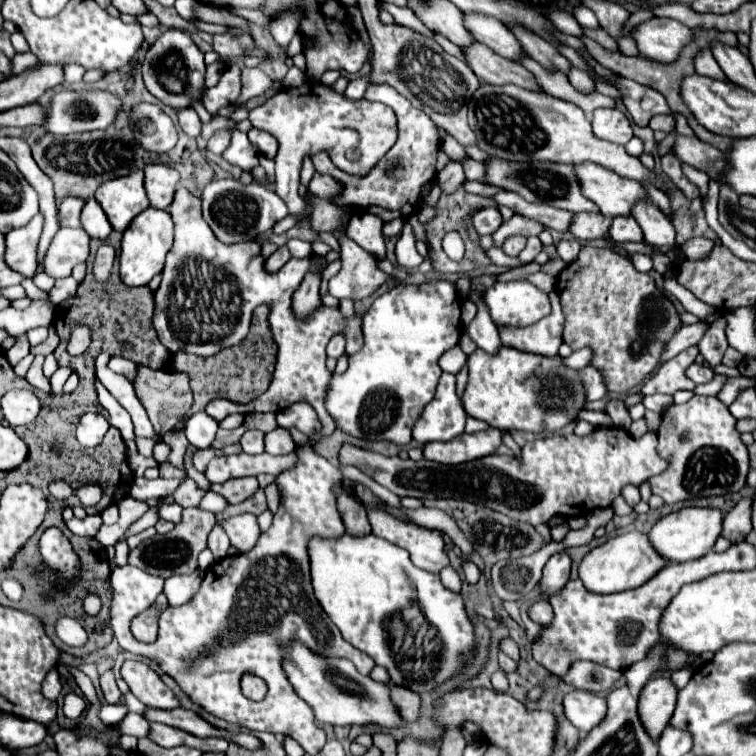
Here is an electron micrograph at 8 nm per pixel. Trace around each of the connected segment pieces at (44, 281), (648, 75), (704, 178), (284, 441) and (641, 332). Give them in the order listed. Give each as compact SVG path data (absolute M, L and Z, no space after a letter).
M39 270L35 276L33 276L33 282L35 282L35 286L39 286L41 290L51 290L53 288L53 284L55 284L55 278L51 278L49 274L45 274L43 270Z
M695 30L695 42L691 42L691 46L687 46L687 50L679 56L679 62L673 62L673 64L659 64L659 62L647 60L647 58L643 58L643 56L611 54L611 52L603 50L597 42L593 42L593 40L591 40L591 38L587 38L587 36L585 36L585 38L581 38L581 40L585 42L585 46L587 46L589 54L591 54L599 64L603 64L605 68L609 68L609 70L613 70L613 72L619 72L619 74L621 74L621 76L625 76L625 78L631 78L631 80L635 80L635 82L641 82L641 84L645 84L645 86L651 86L651 88L659 90L659 92L667 98L669 108L671 108L673 112L679 112L679 114L683 114L683 116L687 118L689 126L695 130L695 134L697 134L697 138L699 138L699 140L707 142L707 144L711 144L711 146L715 146L715 148L719 148L719 150L723 150L723 152L733 148L735 138L731 138L731 136L711 134L707 128L703 128L703 126L695 120L695 116L691 114L691 110L687 108L687 104L681 100L681 82L683 82L683 78L687 78L687 76L695 74L693 60L695 60L695 56L697 56L701 50L711 50L711 48L713 48L713 42L723 42L723 44L727 44L727 46L737 48L737 44L739 44L739 42L737 42L737 34L733 34L733 32L717 32L717 30Z
M681 162L681 168L687 178L699 188L700 196L706 196L708 193L708 182L710 181L709 176L684 162Z
M275 428L265 434L265 452L269 454L289 454L297 448L287 428Z
M583 246L579 258L559 274L557 292L565 312L563 340L573 350L579 350L583 346L593 348L595 358L591 364L603 372L607 388L613 396L625 396L627 392L639 388L645 382L645 378L651 376L651 372L659 366L667 342L683 324L675 304L657 288L655 280L647 272L637 272L631 264L631 258L619 254L611 246Z

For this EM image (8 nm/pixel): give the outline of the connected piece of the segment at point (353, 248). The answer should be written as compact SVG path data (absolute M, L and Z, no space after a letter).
M343 238L341 242L341 258L343 258L341 272L329 280L331 296L365 300L381 284L385 284L387 274L379 270L377 260L371 258L371 254L367 254L355 242L349 242L349 238Z

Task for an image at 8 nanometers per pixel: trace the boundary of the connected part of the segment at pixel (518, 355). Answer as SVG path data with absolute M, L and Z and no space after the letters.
M501 346L495 354L477 348L469 360L469 382L463 394L465 412L499 430L521 432L557 432L585 410L585 386L579 370L565 366L563 356L539 356L509 346Z

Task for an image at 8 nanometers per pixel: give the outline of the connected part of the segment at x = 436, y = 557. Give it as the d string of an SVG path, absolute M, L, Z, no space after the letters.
M377 506L367 509L367 516L373 534L403 546L419 568L425 568L429 572L439 572L445 566L449 566L449 558L443 552L445 542L441 530L431 530L415 522L401 520Z

